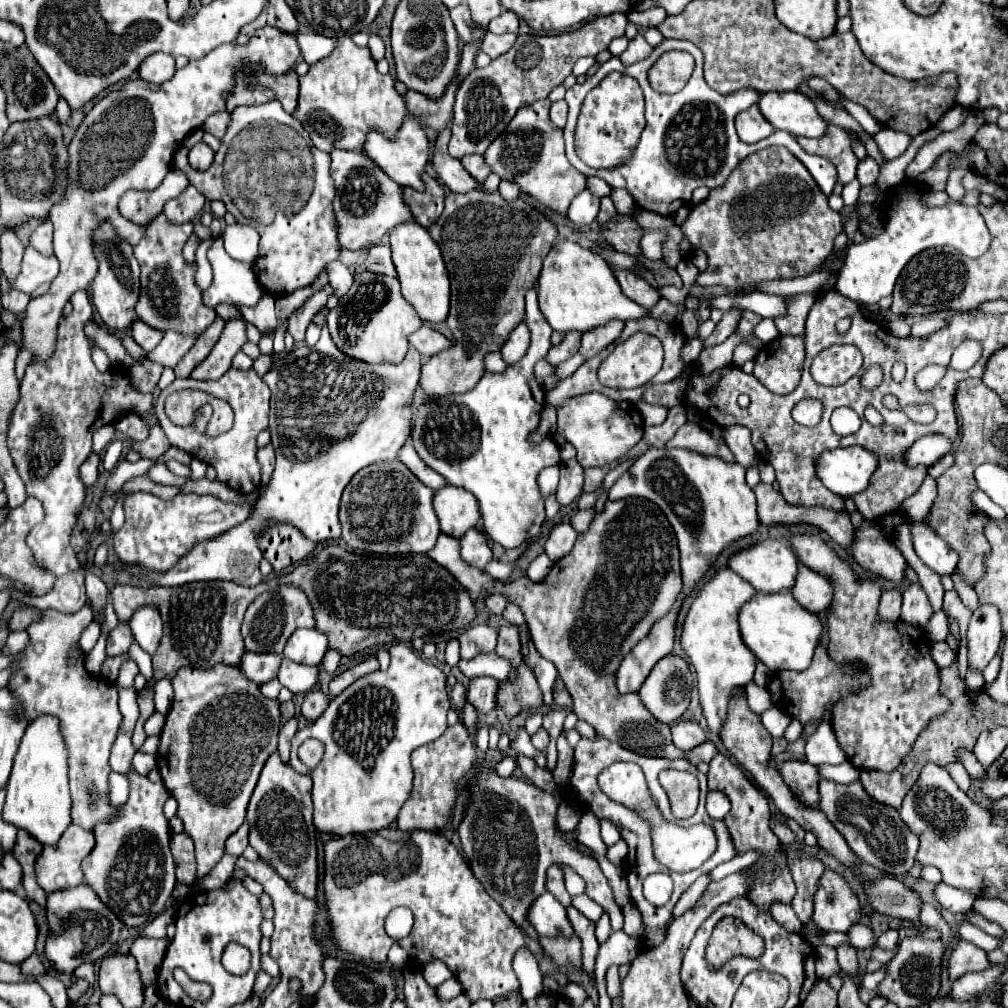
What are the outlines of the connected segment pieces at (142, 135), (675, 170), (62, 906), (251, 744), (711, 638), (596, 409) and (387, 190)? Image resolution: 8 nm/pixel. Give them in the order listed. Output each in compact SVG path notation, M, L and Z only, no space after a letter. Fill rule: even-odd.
M265 25L263 29L257 29L247 45L237 47L231 43L217 47L205 57L189 61L183 69L177 69L163 85L129 79L93 105L69 143L69 185L65 195L49 211L49 221L55 227L55 257L61 263L61 271L51 283L47 295L31 299L21 321L19 351L29 349L31 363L45 363L51 359L57 347L57 327L65 303L75 291L89 289L97 273L91 239L93 227L109 217L119 237L137 245L145 237L149 223L137 225L135 221L123 217L119 213L121 197L131 189L155 191L161 185L171 169L175 151L183 143L183 137L201 127L209 115L225 110L223 97L227 97L233 87L231 71L245 69L245 65L261 65L267 73L277 75L289 71L299 57L301 49L297 45L297 33L283 33L277 27Z
M663 39L663 43L657 45L647 59L637 61L633 65L623 65L619 57L611 57L607 63L603 63L599 67L597 73L587 75L587 79L583 83L575 83L575 85L567 89L565 101L569 110L567 125L563 129L565 153L569 163L575 169L579 169L585 177L601 177L609 187L629 191L635 205L639 205L645 211L663 215L663 217L671 217L671 215L677 213L679 207L687 205L691 201L693 189L697 189L701 185L707 185L709 189L721 187L725 183L725 177L729 177L729 173L737 167L737 163L741 159L745 159L753 151L769 147L769 145L783 145L787 149L793 149L793 155L809 169L809 173L817 181L817 185L821 185L821 189L827 195L831 195L833 185L837 183L835 165L829 163L823 157L817 157L817 155L795 153L795 149L801 149L801 145L795 141L793 135L789 135L785 131L775 131L771 137L767 137L767 139L763 139L759 143L753 143L753 145L747 145L747 143L739 141L739 137L735 133L735 125L733 125L735 115L741 113L747 105L757 103L757 97L759 97L759 93L755 89L739 89L737 93L721 95L715 89L707 87L707 83L703 79L703 53L689 41ZM671 49L691 53L693 59L695 59L695 71L693 71L689 83L679 93L661 95L655 89L651 89L651 85L647 81L647 69L665 51L671 51ZM611 71L621 71L621 73L631 75L633 79L639 81L639 85L641 85L641 89L645 93L647 127L645 127L645 131L641 135L641 141L639 141L629 165L617 167L617 169L591 169L591 167L585 169L585 163L575 155L575 149L573 149L573 133L575 133L575 127L577 127L577 117L579 117L581 103L583 103L585 94L591 91L593 87L596 87L601 82L601 79Z
M81 883L73 889L61 889L57 893L47 895L47 921L49 921L49 935L45 941L45 957L49 965L59 971L71 975L75 967L81 963L95 963L103 959L109 951L117 947L121 921L109 911L93 889L87 883Z
M213 665L209 669L185 667L173 677L175 697L167 713L157 753L157 769L165 787L177 799L177 817L185 823L185 833L191 835L197 855L197 879L205 877L223 857L227 837L231 837L245 821L249 797L259 779L267 757L277 749L277 733L281 725L279 703L261 695L259 687L243 677L237 667Z
M719 569L699 585L685 617L681 647L687 653L689 663L693 663L695 667L703 715L713 737L719 737L719 731L727 719L727 699L731 695L731 689L735 689L737 685L747 685L753 679L755 657L743 645L737 625L737 609L753 593L755 589L737 573L733 573L731 569Z
M585 393L581 397L569 397L557 407L559 433L577 449L577 461L583 467L601 467L641 441L641 417L633 403L619 403L601 393Z
M333 151L331 153L331 177L337 187L337 197L333 201L337 223L339 223L339 241L345 249L357 251L367 245L379 243L385 233L389 233L395 225L411 219L409 207L403 205L401 187L385 177L373 161L369 161L363 153L355 151Z

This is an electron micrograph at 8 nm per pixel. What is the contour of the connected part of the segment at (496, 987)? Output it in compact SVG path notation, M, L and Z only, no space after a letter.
M381 829L377 833L349 833L343 837L333 837L325 843L325 903L329 911L329 939L339 951L351 955L353 961L383 967L387 963L387 953L391 949L391 939L385 935L385 917L395 907L407 907L413 911L415 925L407 939L403 939L403 949L409 955L413 967L421 967L427 961L443 961L465 989L471 1001L495 999L519 991L519 979L513 973L511 959L513 953L525 945L519 925L501 909L501 905L487 895L483 885L473 877L469 865L459 855L455 845L435 831L401 831L401 829Z

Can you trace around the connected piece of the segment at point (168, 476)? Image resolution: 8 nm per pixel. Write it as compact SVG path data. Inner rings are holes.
M158 462L150 468L147 476L155 483L173 485L181 487L187 482L187 478L177 477L173 475L163 462Z

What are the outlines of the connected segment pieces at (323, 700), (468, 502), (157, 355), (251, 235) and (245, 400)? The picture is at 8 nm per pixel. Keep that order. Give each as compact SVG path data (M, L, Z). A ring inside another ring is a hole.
M313 689L313 691L309 691L307 695L305 695L305 701L303 701L303 705L301 705L301 715L307 719L307 721L317 721L321 715L323 715L323 711L329 707L329 697L325 695L325 693L321 693L319 689Z
M445 485L435 491L433 507L441 523L441 531L451 537L461 537L479 521L477 499L459 487Z
M165 333L161 343L151 353L147 353L147 359L163 367L175 367L181 361L181 357L193 347L193 343L195 341L181 341L177 333Z
M227 225L223 231L223 241L225 241L225 249L227 253L237 259L237 261L245 261L245 263L253 263L257 257L257 231L251 225Z
M229 369L223 377L215 379L215 381L199 381L199 379L175 379L165 391L159 393L157 401L155 401L155 413L159 417L161 429L165 431L167 439L171 445L187 451L191 457L197 457L201 461L205 461L207 465L211 465L217 471L217 479L221 483L227 483L231 489L241 491L241 493L249 493L253 489L259 487L259 465L257 465L257 435L261 431L267 429L267 419L269 419L269 387L265 385L263 377L259 377L253 369ZM179 389L201 389L207 391L219 399L225 399L231 409L235 411L235 423L233 427L217 437L209 437L205 435L205 425L201 423L193 423L193 425L175 425L167 415L165 415L165 397L169 397L173 391Z

